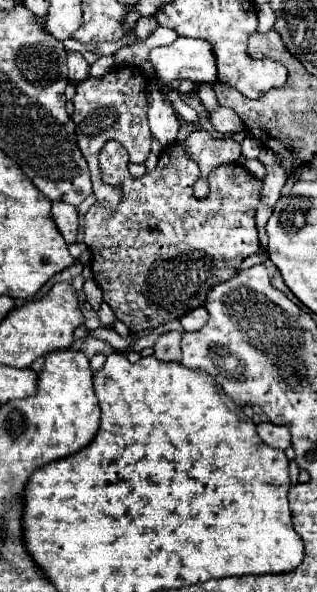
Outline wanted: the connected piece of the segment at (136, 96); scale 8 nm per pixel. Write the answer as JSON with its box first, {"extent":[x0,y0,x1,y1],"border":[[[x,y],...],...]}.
{"extent":[73,67,153,207],"border":[[[113,67],[101,77],[87,77],[79,81],[73,97],[73,123],[77,125],[77,143],[89,163],[93,193],[101,207],[117,207],[123,201],[123,191],[115,185],[101,181],[97,171],[97,155],[105,141],[115,139],[131,153],[131,163],[145,163],[151,153],[153,133],[147,123],[147,77],[135,67]]]}

